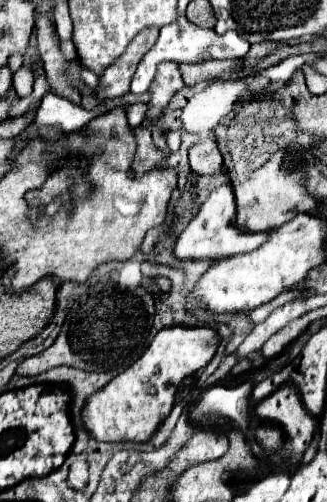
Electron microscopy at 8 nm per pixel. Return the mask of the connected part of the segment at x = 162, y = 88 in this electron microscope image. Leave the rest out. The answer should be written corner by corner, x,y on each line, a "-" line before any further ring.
174,61
162,63
156,71
156,77
154,77
152,85
150,85
150,103
148,103
146,117
156,119
164,111
168,101
182,87
184,87
184,81
182,81
182,75
178,71
178,63
174,63

